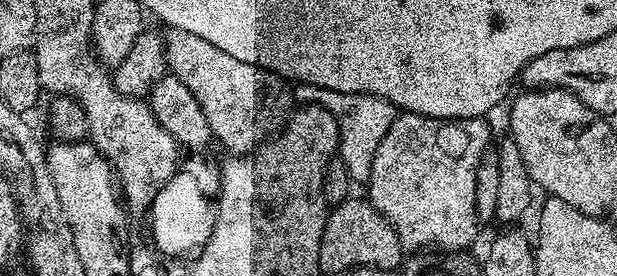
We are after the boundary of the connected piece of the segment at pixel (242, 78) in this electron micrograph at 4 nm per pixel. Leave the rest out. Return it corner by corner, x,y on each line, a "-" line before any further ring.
170,28
165,31
164,37
169,73
175,74
180,84
184,84
184,88
188,88
192,96
196,96
196,104
200,104
208,120
211,135
216,139
217,145
219,142
227,150
227,155
249,154
285,127
292,113
287,79
281,78
273,70
265,70
256,64
244,64
244,60
235,60
228,56
228,52
216,48
216,44
208,44
208,40
200,36
192,36
192,32

